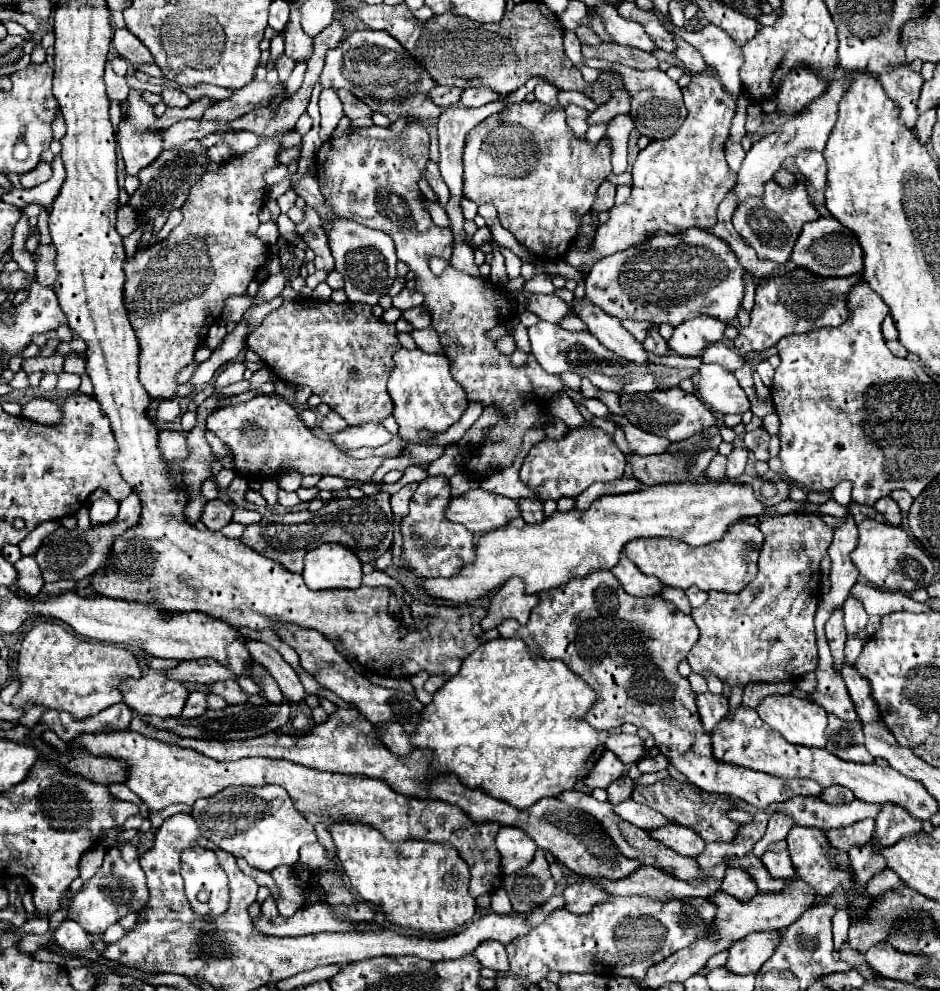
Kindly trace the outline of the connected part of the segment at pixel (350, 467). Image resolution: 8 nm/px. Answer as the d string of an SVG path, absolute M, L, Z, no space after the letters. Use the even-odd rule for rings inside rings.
M258 394L250 402L232 404L216 410L206 428L214 432L230 448L236 474L250 478L260 476L260 482L266 478L278 478L284 472L298 470L300 474L320 474L320 476L340 476L348 480L370 482L374 472L386 460L384 456L372 456L364 460L350 458L342 454L336 444L328 438L318 438L298 416L298 410L288 404L284 398Z

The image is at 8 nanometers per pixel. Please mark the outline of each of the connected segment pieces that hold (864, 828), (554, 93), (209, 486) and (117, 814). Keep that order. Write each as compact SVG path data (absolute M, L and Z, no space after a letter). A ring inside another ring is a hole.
M860 820L852 826L836 828L836 830L826 832L826 836L830 840L830 846L840 852L848 852L854 846L862 848L862 846L870 844L870 840L874 836L874 820Z
M538 82L534 94L536 94L536 100L538 100L538 102L548 104L548 106L552 106L552 108L558 106L558 90L556 90L552 84L548 84L548 82Z
M208 478L208 480L202 484L200 494L202 494L206 500L212 500L212 498L218 498L218 496L220 496L220 490L218 490L216 482L214 482L212 478Z
M116 802L116 808L114 808L114 818L118 820L118 824L122 826L122 822L132 816L132 814L140 814L140 808L132 802Z

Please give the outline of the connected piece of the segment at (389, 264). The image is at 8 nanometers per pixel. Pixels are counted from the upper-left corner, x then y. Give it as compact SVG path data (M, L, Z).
M304 176L300 180L296 194L302 196L306 200L306 204L322 216L324 232L328 236L328 244L330 244L332 256L336 260L336 270L346 280L344 290L346 290L350 302L364 302L364 284L394 284L398 258L396 258L392 240L384 232L366 228L366 226L362 226L354 220L346 220L346 218L334 220L334 212L330 212L330 204L326 204L326 200L318 188L316 178L312 178L312 176Z

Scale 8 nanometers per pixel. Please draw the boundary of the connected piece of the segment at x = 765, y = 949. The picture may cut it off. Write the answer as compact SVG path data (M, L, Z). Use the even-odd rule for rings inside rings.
M758 932L750 934L744 940L738 940L728 948L726 970L734 974L756 974L760 966L772 956L778 946L778 932Z

